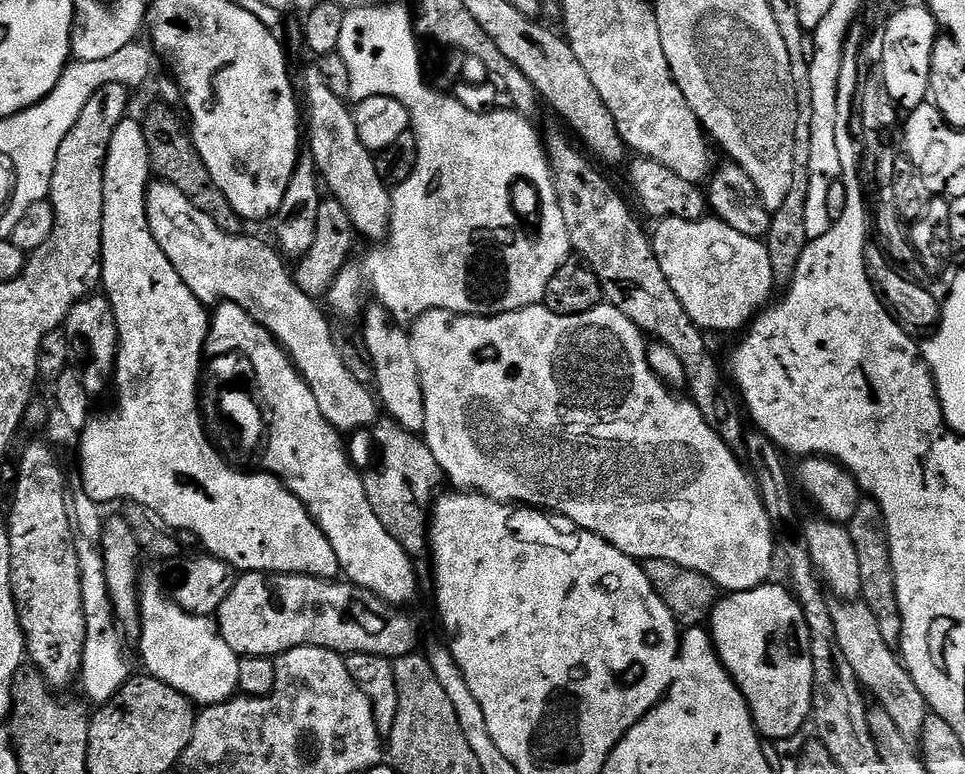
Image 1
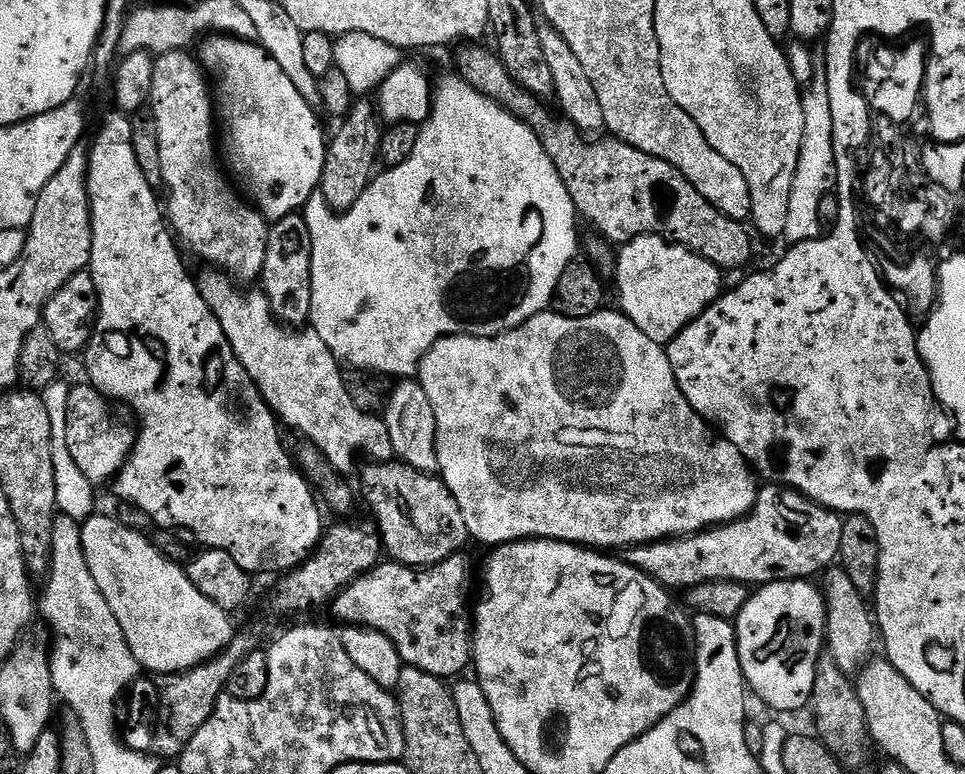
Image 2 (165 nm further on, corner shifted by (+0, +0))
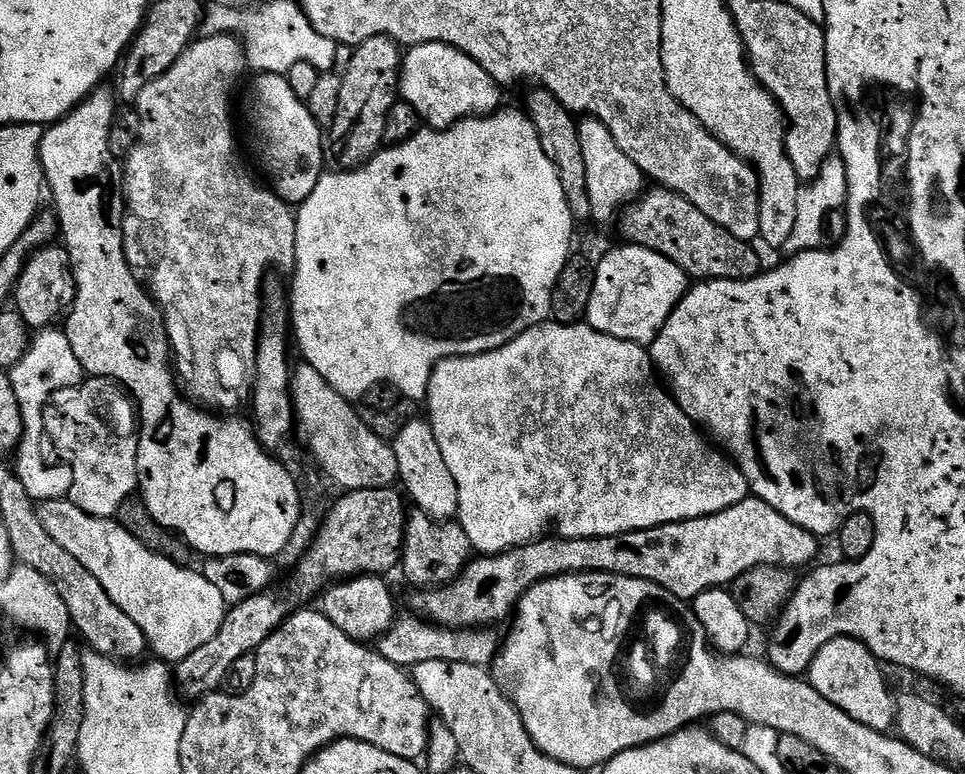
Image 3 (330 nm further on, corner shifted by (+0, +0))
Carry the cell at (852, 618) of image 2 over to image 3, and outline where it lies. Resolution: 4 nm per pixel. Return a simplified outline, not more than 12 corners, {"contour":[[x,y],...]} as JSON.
{"contour":[[852,636],[818,650],[806,679],[854,722],[888,734],[896,696]]}

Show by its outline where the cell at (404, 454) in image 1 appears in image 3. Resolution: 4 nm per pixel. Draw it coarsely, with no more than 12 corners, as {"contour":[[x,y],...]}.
{"contour":[[419,510],[404,531],[402,573],[417,589],[452,584],[473,556],[460,523]]}

